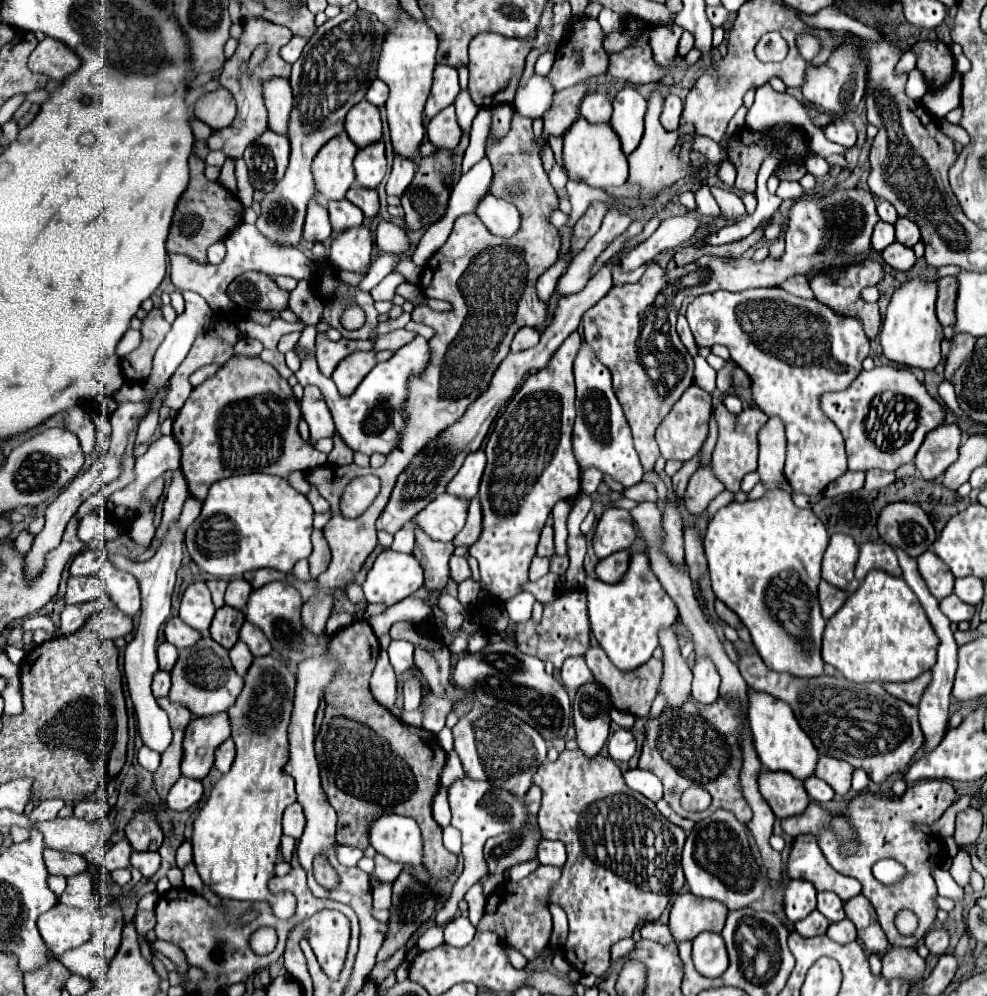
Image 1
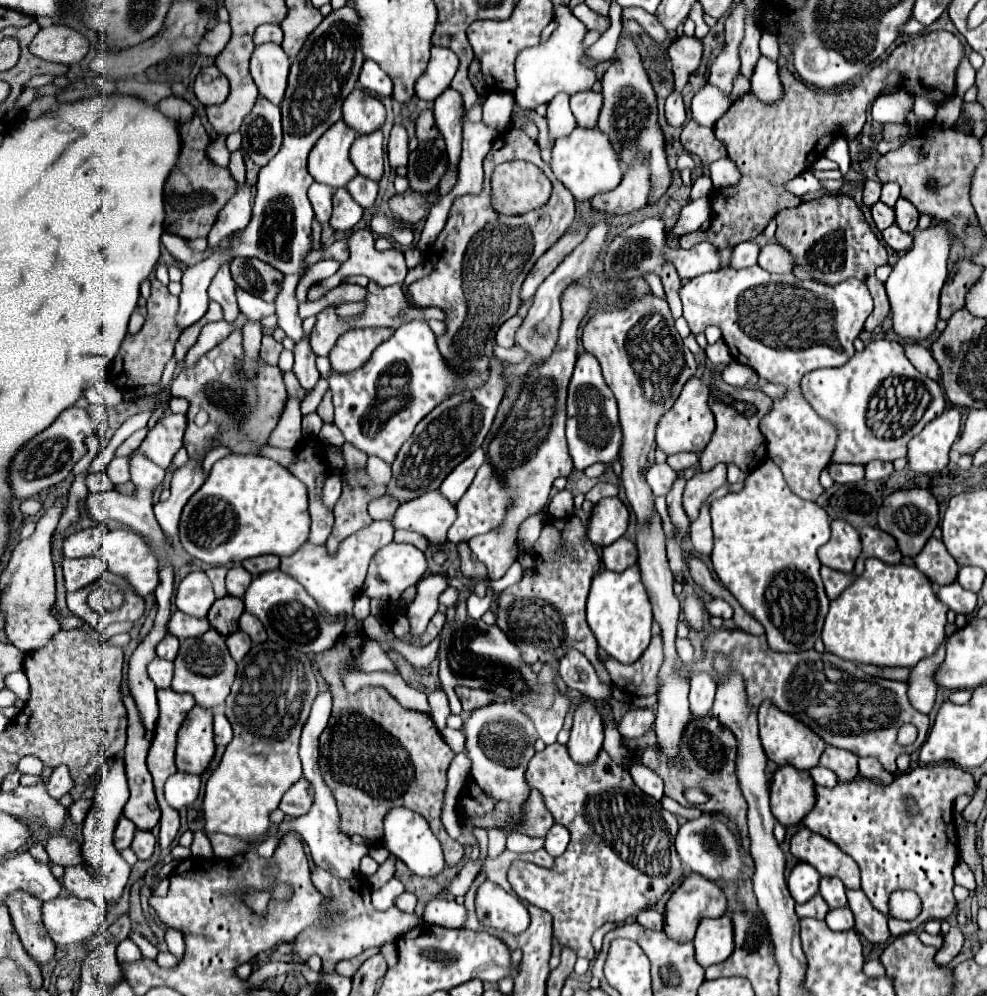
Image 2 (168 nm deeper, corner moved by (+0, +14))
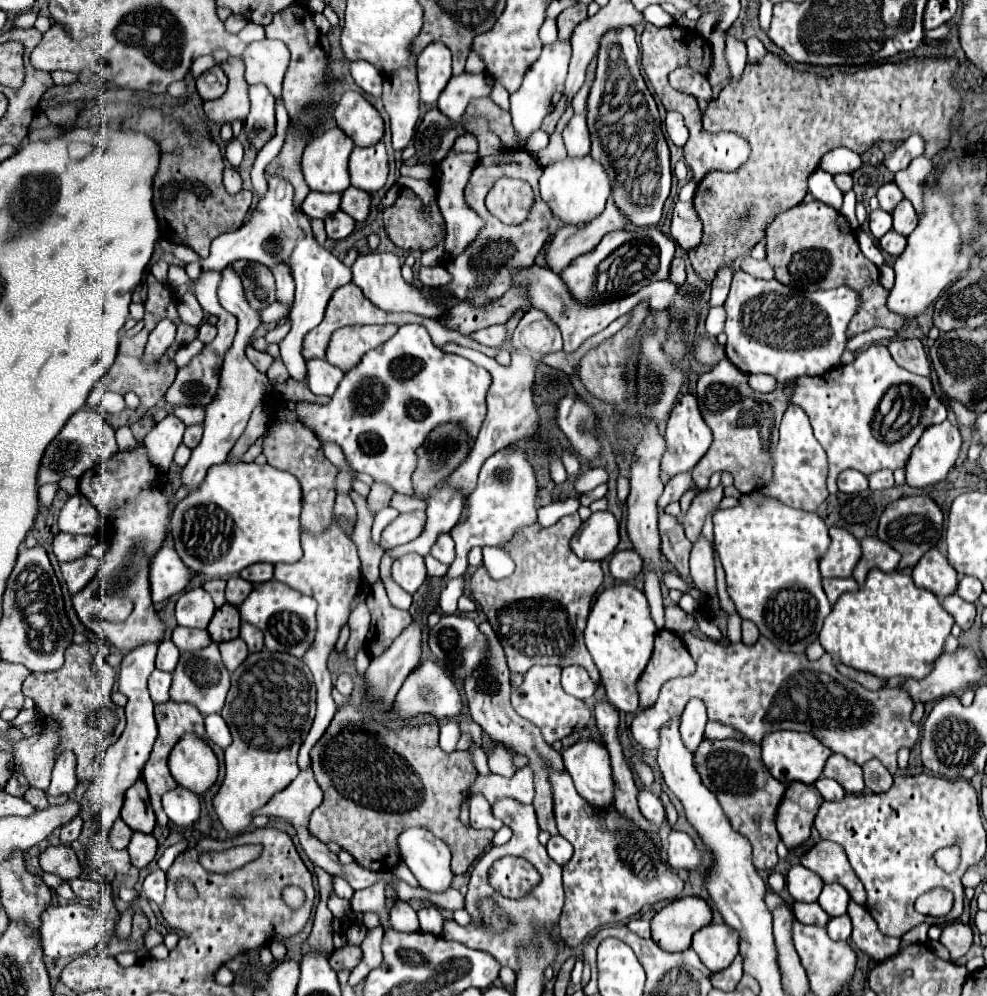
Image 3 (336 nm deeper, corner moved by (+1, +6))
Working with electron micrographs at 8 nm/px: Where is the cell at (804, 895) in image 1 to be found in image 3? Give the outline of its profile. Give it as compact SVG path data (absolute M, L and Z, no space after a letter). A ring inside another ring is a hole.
M792 866L786 878L786 886L796 902L816 902L824 882L818 874L810 872L804 866Z

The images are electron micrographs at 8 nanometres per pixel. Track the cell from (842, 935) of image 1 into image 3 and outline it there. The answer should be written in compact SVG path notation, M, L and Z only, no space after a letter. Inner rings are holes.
M844 914L844 916L830 918L826 930L828 930L828 936L830 936L832 940L848 940L848 938L850 938L850 932L852 932L850 916Z

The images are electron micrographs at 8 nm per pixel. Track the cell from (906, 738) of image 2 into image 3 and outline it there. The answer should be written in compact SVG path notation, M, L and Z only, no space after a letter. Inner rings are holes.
M872 758L870 762L866 762L862 766L864 770L864 782L866 782L866 788L870 792L888 792L892 788L892 774L888 772L886 766L880 764L880 760Z

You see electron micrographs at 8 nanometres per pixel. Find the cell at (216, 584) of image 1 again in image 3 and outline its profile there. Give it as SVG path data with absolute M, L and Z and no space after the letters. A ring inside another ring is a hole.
M214 578L214 580L208 580L204 584L206 592L210 592L216 608L220 608L226 600L224 600L224 588L226 588L226 578Z

